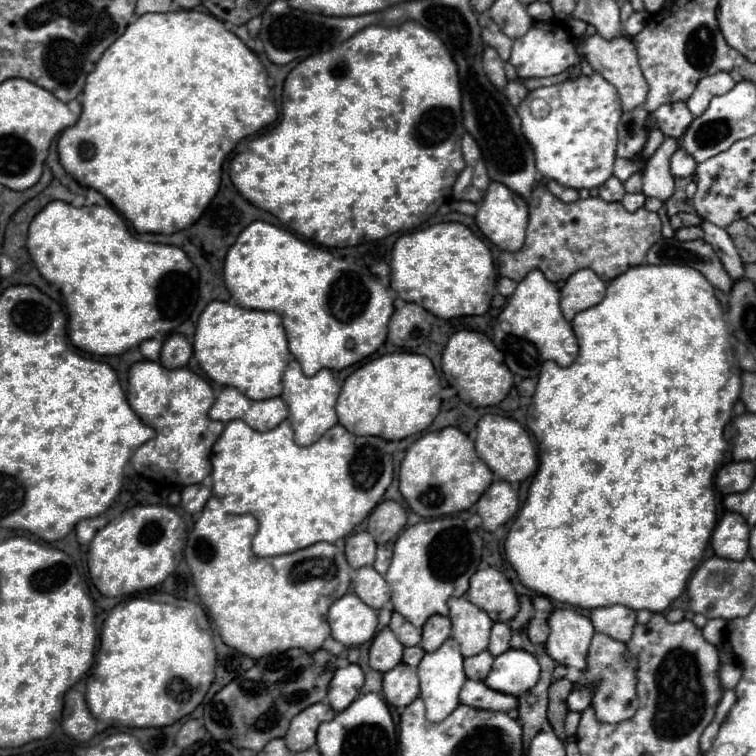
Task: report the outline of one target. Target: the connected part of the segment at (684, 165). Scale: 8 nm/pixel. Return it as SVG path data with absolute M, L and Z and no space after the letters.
M677 148L677 152L671 156L671 174L675 178L687 178L691 174L695 174L695 160L691 158L691 154L687 154L683 148Z

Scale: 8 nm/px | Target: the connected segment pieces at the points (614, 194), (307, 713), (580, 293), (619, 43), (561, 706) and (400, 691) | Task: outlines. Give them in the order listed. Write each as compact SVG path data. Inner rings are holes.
M611 176L611 178L599 188L599 196L601 196L603 200L607 200L607 202L619 202L619 200L623 198L623 194L625 194L625 188L623 188L623 184L621 184L615 176Z
M319 702L315 706L305 708L303 712L299 712L289 726L289 732L285 736L285 744L291 752L303 752L309 750L311 746L315 746L315 734L321 722L327 722L335 716L333 708L325 702Z
M577 270L561 288L561 312L565 320L573 320L577 312L597 306L605 294L605 282L593 270Z
M599 34L581 36L581 38L575 42L575 48L577 48L577 56L583 56L597 74L601 74L607 82L611 82L611 84L617 88L623 112L631 112L631 110L635 110L637 106L643 106L643 104L645 104L647 92L649 92L649 84L647 84L647 80L643 78L643 72L641 72L641 68L639 68L635 44L633 44L625 34L621 34L621 36L613 38L613 40L605 40L605 38L599 36Z
M561 678L557 682L551 684L549 688L549 722L555 730L555 734L559 734L559 738L567 740L565 734L565 716L567 716L567 696L573 690L573 682L567 678Z
M397 664L393 670L383 674L383 696L393 706L409 706L419 696L417 668Z

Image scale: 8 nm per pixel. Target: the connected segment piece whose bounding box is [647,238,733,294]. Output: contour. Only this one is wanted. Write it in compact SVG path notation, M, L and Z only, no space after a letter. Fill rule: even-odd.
M677 238L671 240L659 240L655 246L651 246L647 254L649 264L683 264L699 270L715 288L729 294L733 280L729 278L727 270L719 262L719 256L715 254L713 246L705 240L691 240L681 242Z

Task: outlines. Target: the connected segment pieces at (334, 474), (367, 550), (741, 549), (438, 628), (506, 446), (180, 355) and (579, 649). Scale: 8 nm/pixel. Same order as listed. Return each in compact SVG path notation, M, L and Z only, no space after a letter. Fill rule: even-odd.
M231 420L225 426L223 434L219 436L219 440L215 442L213 454L211 454L213 496L219 498L223 510L227 510L229 514L253 514L257 518L259 530L257 530L257 534L253 538L253 552L257 556L281 556L281 554L291 554L291 552L297 552L301 548L313 546L317 542L337 542L337 540L349 536L371 514L371 510L381 502L385 490L389 488L389 484L393 480L393 460L391 460L391 454L385 450L385 444L387 444L385 440L375 438L375 436L355 436L355 434L347 432L341 424L337 424L331 430L327 430L327 434L323 434L323 438L319 438L315 444L311 444L311 446L297 446L295 440L293 440L293 430L291 430L289 420L281 422L277 428L267 430L267 432L257 432L251 426L247 426L243 420Z
M367 532L351 534L345 540L345 556L353 568L371 566L375 562L375 550L377 550L377 544Z
M727 512L711 536L711 546L721 558L743 560L749 556L749 532L751 528L741 514Z
M431 616L423 626L421 648L425 652L437 650L451 636L451 620L445 616Z
M485 414L469 433L479 458L493 470L494 480L523 482L537 470L537 448L529 432L511 417Z
M171 334L163 344L159 362L165 368L183 368L183 366L187 366L191 354L193 354L193 350L191 350L191 344L187 342L187 338L183 334Z
M553 610L549 622L551 634L545 642L547 654L563 666L587 670L587 652L595 634L591 620L573 610Z

